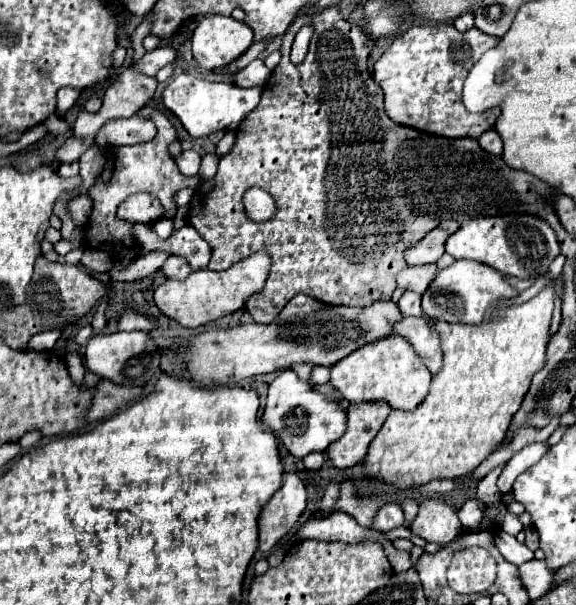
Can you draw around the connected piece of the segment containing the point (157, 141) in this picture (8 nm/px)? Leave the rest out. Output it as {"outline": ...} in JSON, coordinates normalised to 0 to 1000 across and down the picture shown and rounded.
{"outline":[[[245,177],[238,183],[241,193],[262,197],[273,207],[273,226],[262,236],[245,236],[245,240],[231,240],[231,243],[186,243],[182,256],[186,256],[186,269],[182,279],[175,283],[175,289],[168,293],[165,306],[155,312],[155,326],[161,332],[161,349],[158,359],[151,362],[148,375],[144,375],[144,408],[148,412],[172,412],[172,415],[186,415],[189,425],[210,428],[210,425],[231,425],[231,408],[234,408],[234,392],[231,392],[231,369],[214,365],[203,359],[203,342],[227,322],[227,319],[241,319],[241,316],[255,316],[266,322],[276,322],[280,339],[286,342],[283,359],[286,362],[300,362],[307,352],[307,339],[304,339],[304,322],[314,312],[339,312],[345,306],[345,293],[321,293],[311,279],[304,263],[293,256],[293,240],[307,230],[307,217],[300,210],[300,203],[293,200],[293,193],[286,187],[280,187],[269,177]]]}

